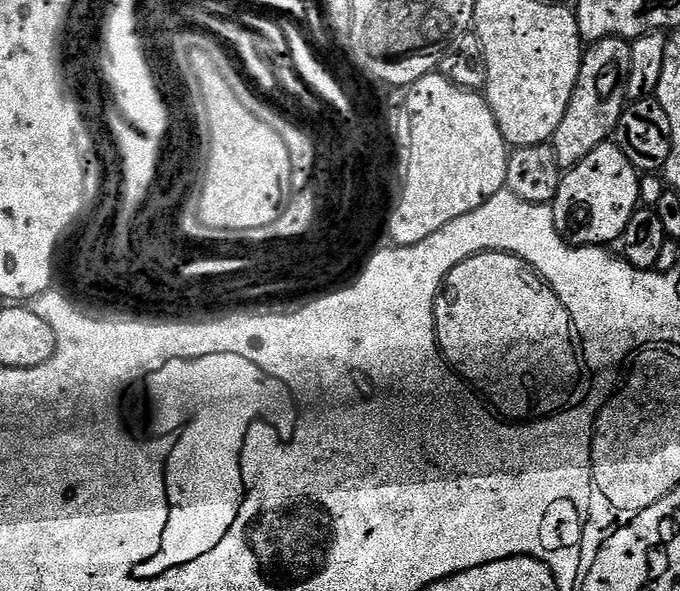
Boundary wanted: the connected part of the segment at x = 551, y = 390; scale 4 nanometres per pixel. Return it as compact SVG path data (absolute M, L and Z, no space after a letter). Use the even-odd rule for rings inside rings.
M479 252L466 258L466 262L458 262L436 296L434 322L440 355L448 362L468 360L467 387L477 397L485 396L487 407L497 417L508 422L542 420L588 399L590 384L570 314L566 306L562 306L558 294L554 294L539 272L522 258L508 252ZM452 308L468 312L468 320L460 320Z

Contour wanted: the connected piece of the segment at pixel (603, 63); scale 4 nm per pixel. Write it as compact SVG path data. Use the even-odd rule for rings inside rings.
M617 36L602 38L583 49L578 82L574 86L570 106L566 106L566 114L562 114L562 122L558 122L558 130L554 130L550 141L561 169L578 166L578 162L582 162L590 150L599 144L609 143L615 133L618 118L626 107L631 49L629 41Z

